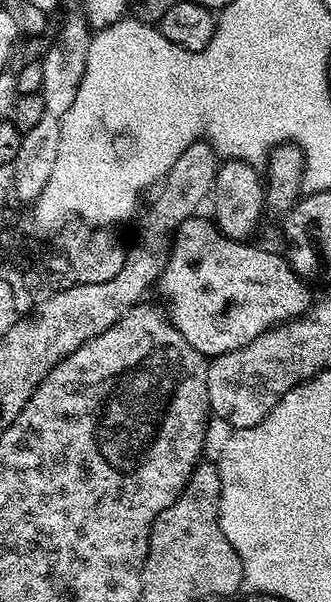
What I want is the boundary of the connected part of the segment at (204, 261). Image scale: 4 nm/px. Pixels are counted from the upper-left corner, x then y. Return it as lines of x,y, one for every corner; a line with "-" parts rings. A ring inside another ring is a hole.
207,216
187,217
172,238
172,253
158,282
158,290
164,296
163,308
173,327
205,359
211,359
246,347
258,335
274,325
283,325
295,317
303,317
314,304
314,296
303,277
292,269
287,256
259,249
256,243
241,243
230,239

